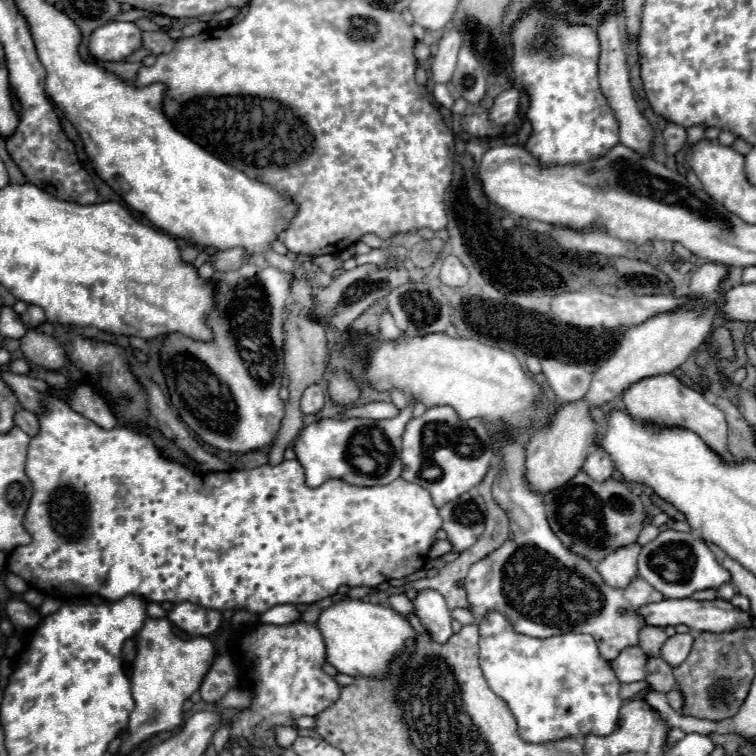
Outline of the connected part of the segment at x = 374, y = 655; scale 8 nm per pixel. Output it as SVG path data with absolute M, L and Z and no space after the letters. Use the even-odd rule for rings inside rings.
M344 599L338 605L330 605L328 609L324 609L320 613L318 629L322 631L322 637L326 643L328 663L334 665L338 669L338 673L346 673L352 677L384 675L384 671L388 671L388 663L392 663L392 659L396 659L396 655L412 655L412 647L416 647L416 631L406 617L392 611L392 607L388 607L388 605L374 605L374 603L364 603L364 601L356 601L356 599L354 601Z

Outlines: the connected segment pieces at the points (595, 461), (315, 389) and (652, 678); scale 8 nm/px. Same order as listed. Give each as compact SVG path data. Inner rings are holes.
M596 447L588 457L586 457L586 463L584 463L584 473L588 473L592 479L596 479L598 483L602 483L604 479L610 479L612 473L614 473L614 465L608 457L608 453L604 453L600 447Z
M310 385L304 395L302 395L302 413L304 415L310 415L310 413L318 413L322 407L324 407L324 401L326 401L326 393L322 389L322 385Z
M648 659L646 673L648 673L646 681L650 683L650 689L654 689L658 693L668 693L676 685L676 679L672 675L672 667L662 659Z

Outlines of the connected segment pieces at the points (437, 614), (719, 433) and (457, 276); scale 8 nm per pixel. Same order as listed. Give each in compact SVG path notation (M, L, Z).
M430 589L420 591L412 603L416 607L416 617L422 621L432 639L436 639L436 643L446 643L454 635L450 609L440 593Z
M664 373L664 375L654 375L648 379L640 379L636 383L632 383L632 387L628 387L622 393L622 401L628 409L628 413L636 419L636 421L654 421L660 425L678 425L684 429L690 429L694 433L698 433L708 447L712 447L720 457L730 459L728 449L726 449L726 419L724 413L718 407L712 407L706 397L690 387L686 387L684 383L680 383L680 379L672 373Z
M448 255L440 269L440 281L450 287L462 287L468 281L468 269L454 255Z

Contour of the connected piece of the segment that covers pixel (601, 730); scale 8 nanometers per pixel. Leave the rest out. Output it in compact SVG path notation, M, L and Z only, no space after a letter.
M488 613L480 619L480 669L492 691L502 697L512 709L520 737L528 743L550 743L566 737L604 737L616 729L622 699L618 697L620 681L616 679L608 661L598 653L592 635L566 633L548 639L534 639L514 633L508 619L500 613Z

